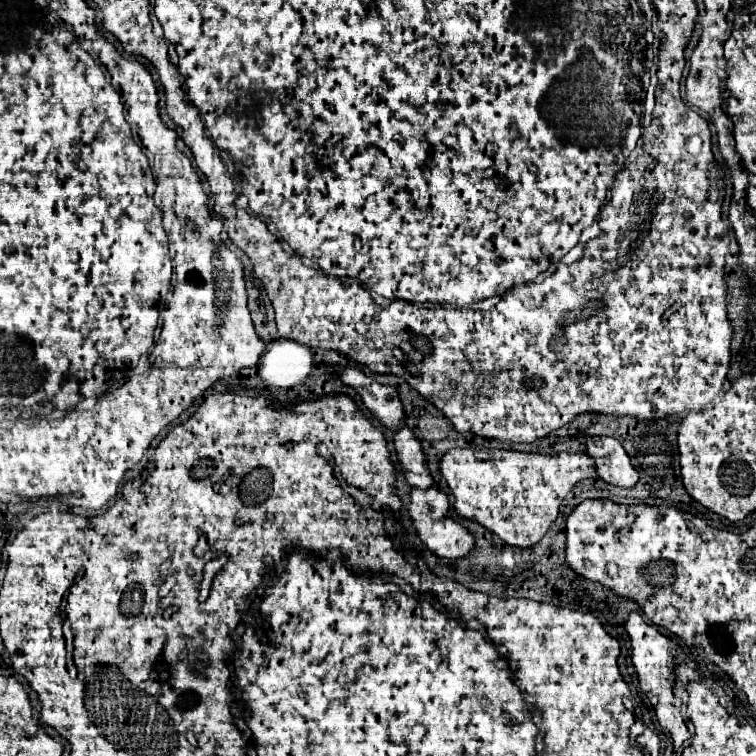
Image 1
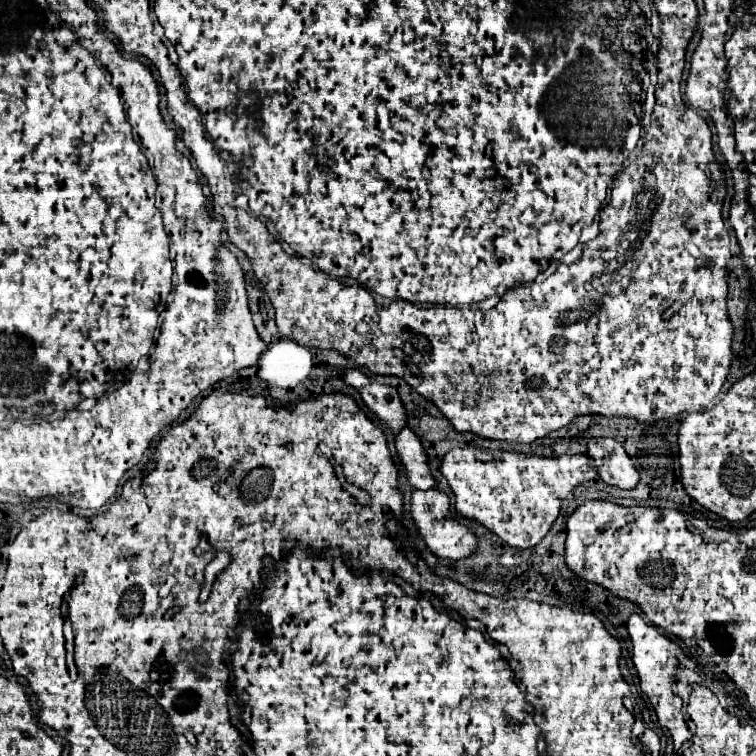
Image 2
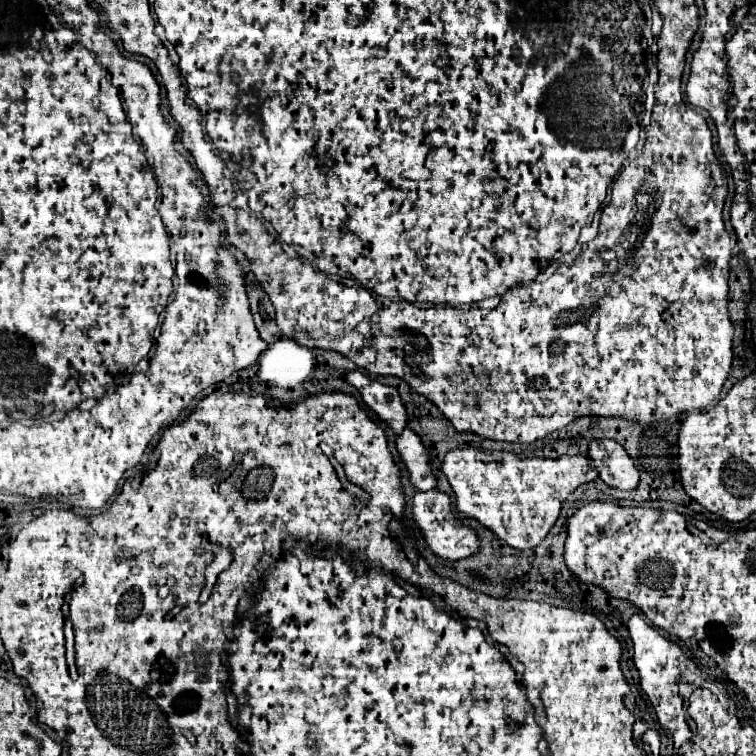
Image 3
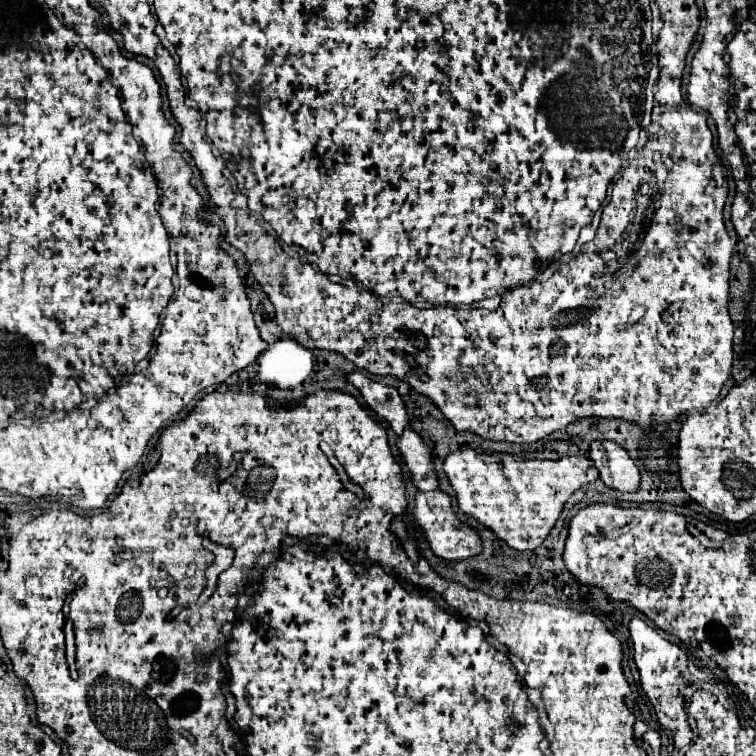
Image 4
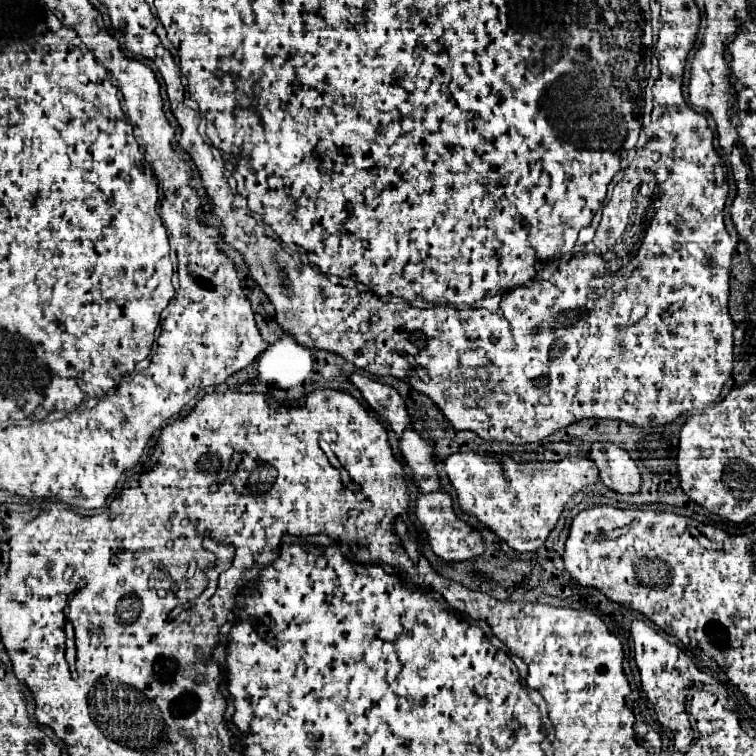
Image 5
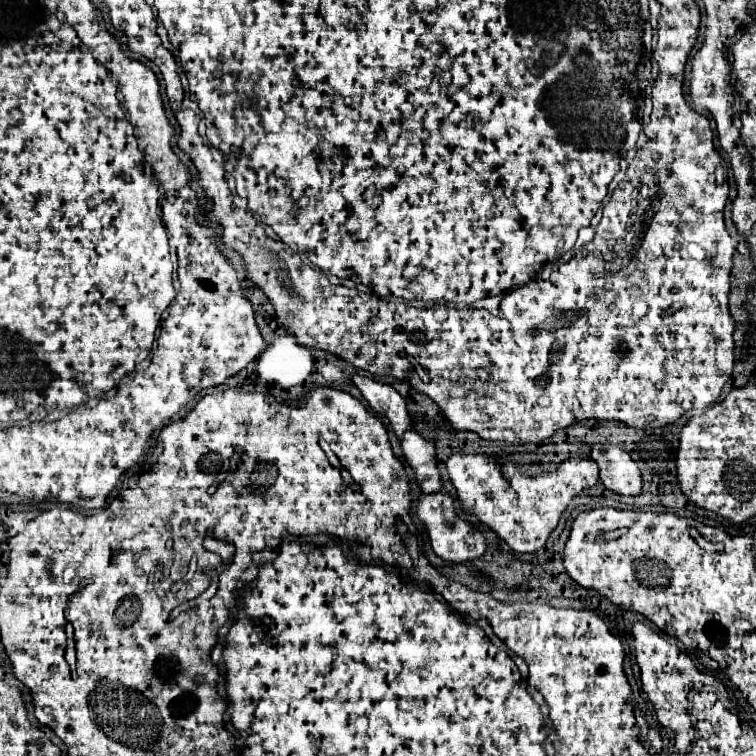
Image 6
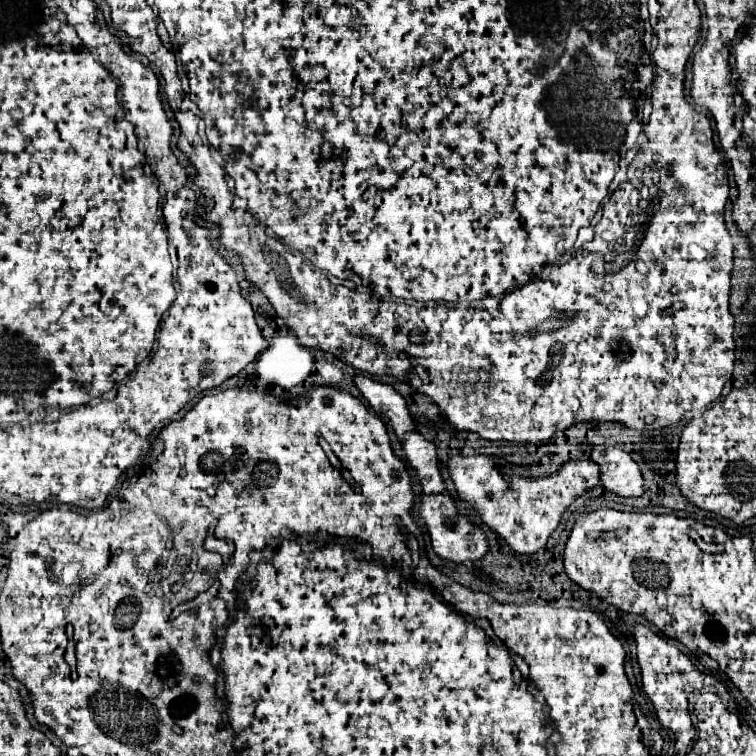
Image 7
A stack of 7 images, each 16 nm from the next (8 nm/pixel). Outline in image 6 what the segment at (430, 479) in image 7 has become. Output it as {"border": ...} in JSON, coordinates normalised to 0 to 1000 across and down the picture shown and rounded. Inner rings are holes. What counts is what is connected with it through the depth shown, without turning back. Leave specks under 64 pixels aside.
{"border":[[[542,569],[532,579],[532,595],[537,603],[537,611],[550,627],[553,640],[558,643],[558,651],[585,651],[585,635],[579,627],[579,608],[577,608],[577,593],[571,585],[561,582],[553,571]]]}

